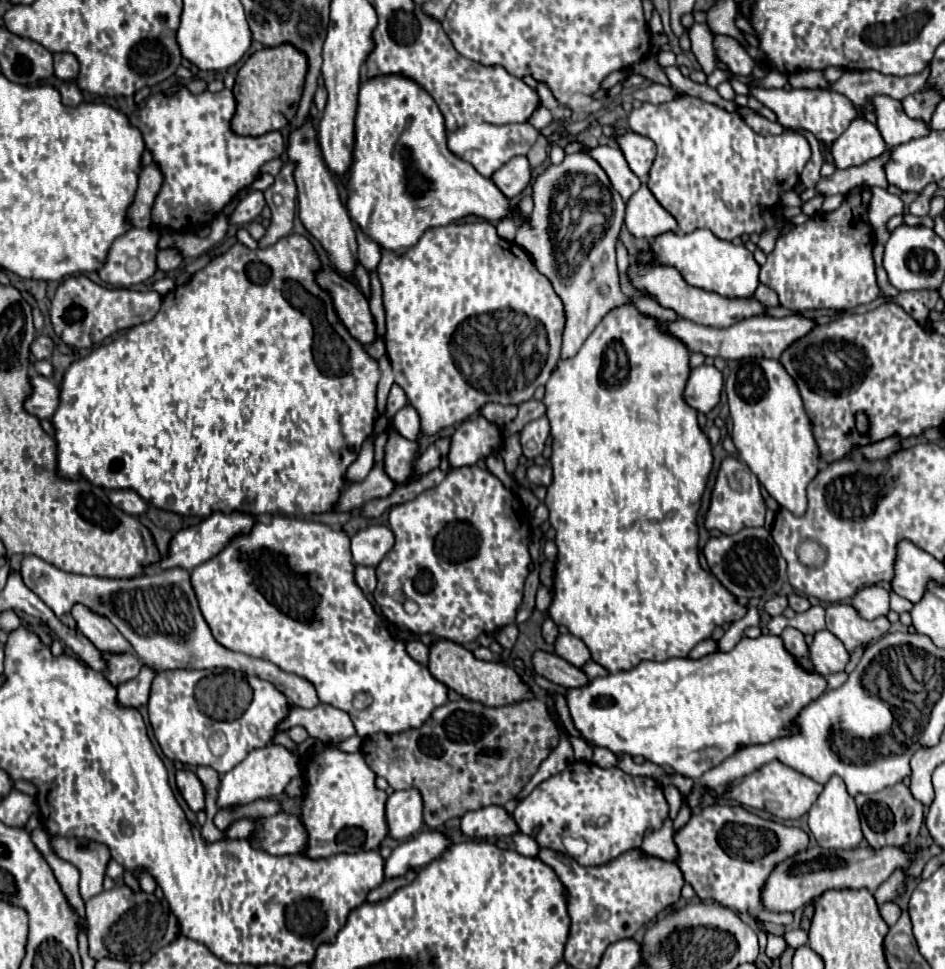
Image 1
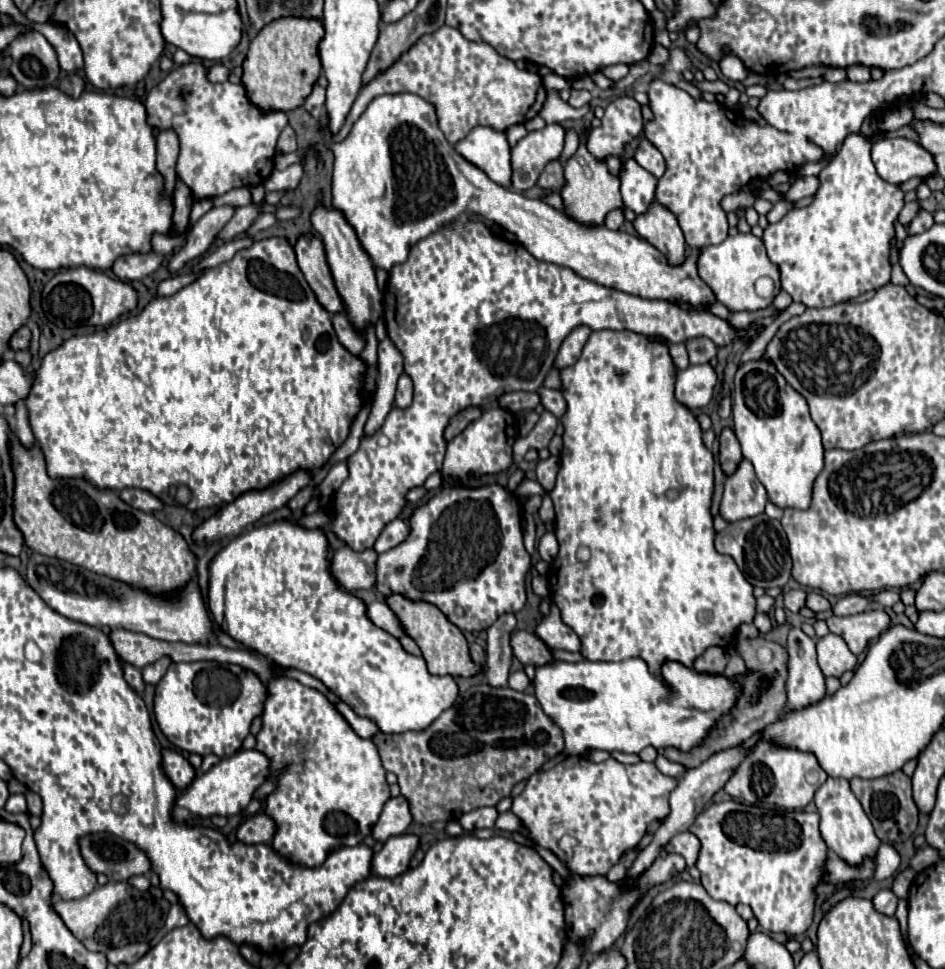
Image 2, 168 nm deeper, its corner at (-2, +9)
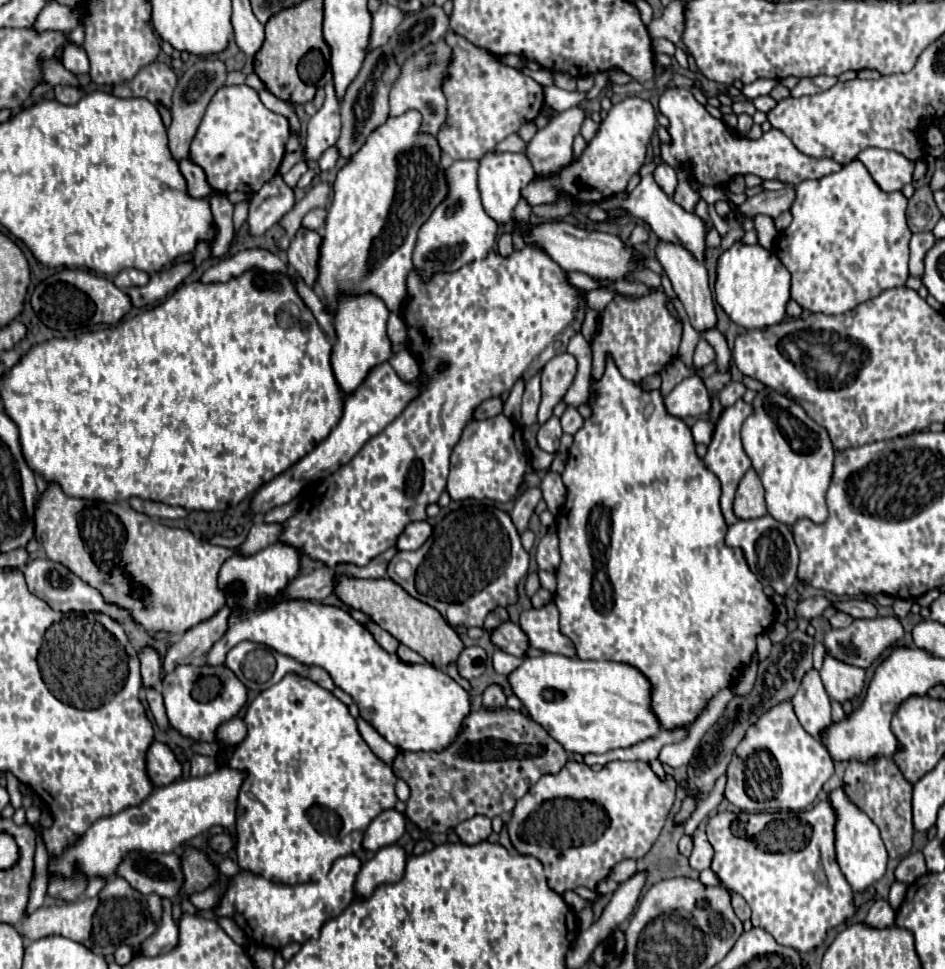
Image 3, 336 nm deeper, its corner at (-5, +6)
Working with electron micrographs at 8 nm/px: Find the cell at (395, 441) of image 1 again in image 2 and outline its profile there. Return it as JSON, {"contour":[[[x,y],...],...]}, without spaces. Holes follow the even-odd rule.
{"contour":[[[455,220],[453,224],[447,224],[445,228],[433,232],[433,236],[427,236],[425,240],[421,240],[419,244],[415,244],[409,252],[409,258],[407,262],[403,264],[397,264],[393,266],[391,274],[389,274],[389,284],[387,284],[387,290],[385,290],[385,296],[383,296],[383,308],[385,308],[385,324],[387,324],[387,334],[391,336],[391,340],[397,344],[399,352],[403,354],[405,358],[405,372],[411,376],[413,384],[415,384],[415,392],[413,392],[413,402],[411,406],[407,408],[397,408],[393,406],[393,410],[387,414],[383,426],[373,434],[373,436],[363,436],[361,438],[361,446],[359,450],[347,458],[347,468],[349,468],[349,476],[347,480],[341,484],[341,488],[335,492],[335,498],[331,502],[331,524],[329,524],[329,530],[341,538],[349,548],[353,548],[355,552],[363,552],[367,548],[373,548],[375,540],[379,538],[379,534],[383,532],[383,528],[393,522],[405,508],[407,500],[405,500],[405,494],[411,490],[411,488],[417,488],[417,486],[423,486],[425,480],[441,470],[441,464],[443,464],[443,456],[445,456],[445,448],[447,448],[447,442],[443,438],[443,432],[449,424],[449,420],[463,408],[467,406],[485,406],[487,402],[493,402],[497,400],[501,394],[505,392],[515,392],[515,390],[537,390],[543,386],[543,380],[547,376],[547,372],[551,370],[553,362],[555,362],[555,356],[557,356],[557,350],[561,346],[561,342],[565,340],[565,336],[575,330],[577,326],[589,326],[591,330],[603,330],[603,328],[611,328],[611,330],[631,330],[635,334],[643,334],[643,336],[663,336],[665,340],[669,342],[685,342],[689,338],[695,338],[695,336],[707,336],[711,338],[717,346],[725,346],[729,342],[733,342],[735,336],[751,336],[753,332],[751,330],[733,330],[725,320],[709,314],[709,312],[689,312],[689,310],[681,310],[679,306],[675,304],[669,304],[665,300],[645,300],[645,298],[639,298],[639,296],[631,296],[631,294],[625,294],[625,292],[617,292],[615,288],[605,288],[605,286],[599,286],[599,284],[593,284],[591,280],[585,280],[581,276],[577,276],[575,272],[569,272],[569,268],[561,268],[557,264],[547,264],[547,262],[541,262],[537,258],[533,258],[525,248],[521,248],[519,244],[511,244],[495,234],[489,232],[489,228],[481,222],[461,222],[461,220]],[[379,436],[385,436],[389,442],[387,446],[381,446],[379,444]]]}

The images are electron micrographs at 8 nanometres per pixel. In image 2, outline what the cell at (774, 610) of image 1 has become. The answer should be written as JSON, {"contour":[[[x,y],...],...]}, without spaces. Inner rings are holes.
{"contour":[[[789,590],[783,594],[783,598],[785,598],[785,608],[791,610],[793,614],[797,614],[805,606],[807,592],[805,590]]]}

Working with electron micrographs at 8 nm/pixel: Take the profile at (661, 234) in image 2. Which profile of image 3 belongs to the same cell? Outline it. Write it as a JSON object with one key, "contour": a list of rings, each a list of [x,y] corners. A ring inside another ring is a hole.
{"contour":[[[658,241],[656,245],[656,257],[664,267],[664,273],[668,275],[674,293],[678,295],[678,299],[682,301],[692,327],[700,333],[704,329],[710,329],[716,325],[716,313],[714,313],[714,301],[712,301],[712,293],[708,287],[708,273],[704,263],[700,263],[686,247],[678,245],[678,243],[670,243],[670,241]]]}

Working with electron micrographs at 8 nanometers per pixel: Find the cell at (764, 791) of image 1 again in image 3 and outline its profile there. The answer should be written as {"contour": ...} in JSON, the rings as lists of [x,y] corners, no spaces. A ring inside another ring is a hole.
{"contour":[[[780,703],[752,725],[736,747],[726,771],[726,799],[748,813],[764,813],[770,809],[804,811],[814,803],[832,773],[834,761],[826,747],[800,727],[790,703]]]}

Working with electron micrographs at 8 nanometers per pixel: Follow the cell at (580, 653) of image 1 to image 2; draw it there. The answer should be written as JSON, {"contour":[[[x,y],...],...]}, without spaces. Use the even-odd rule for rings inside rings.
{"contour":[[[551,604],[551,610],[547,616],[541,618],[541,622],[535,628],[535,634],[549,646],[549,648],[559,648],[567,652],[579,652],[581,642],[577,640],[577,634],[563,624],[559,616],[559,608]]]}

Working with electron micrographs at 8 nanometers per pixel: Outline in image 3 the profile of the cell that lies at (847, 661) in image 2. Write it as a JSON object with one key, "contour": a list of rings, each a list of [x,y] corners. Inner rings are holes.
{"contour":[[[832,655],[824,657],[820,677],[830,699],[836,699],[840,703],[858,697],[864,687],[864,669],[852,667],[850,663],[844,663]]]}

